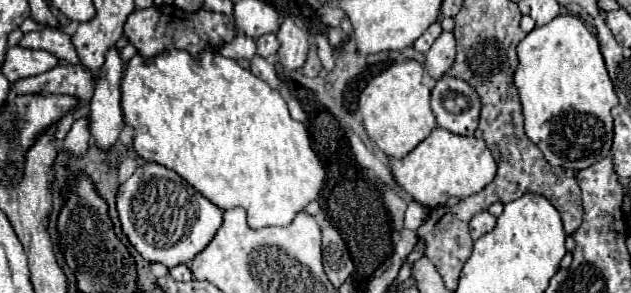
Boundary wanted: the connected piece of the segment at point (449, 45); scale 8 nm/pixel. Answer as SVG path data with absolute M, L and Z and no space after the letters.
M443 30L425 54L425 68L435 80L439 80L447 68L451 68L451 60L455 60L455 38L453 32Z

